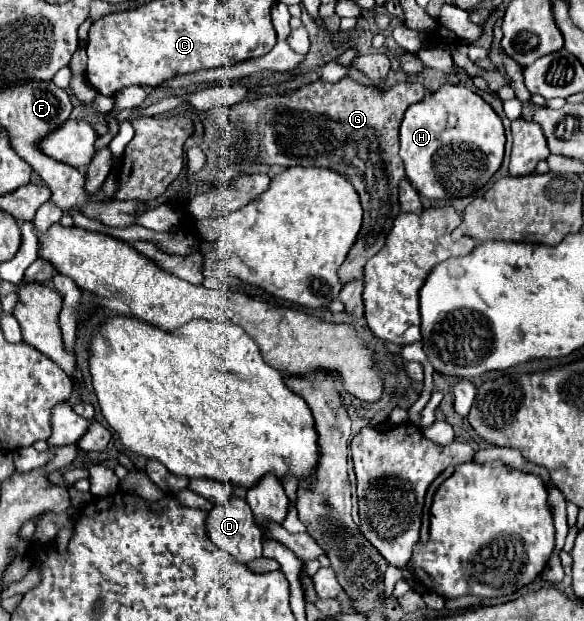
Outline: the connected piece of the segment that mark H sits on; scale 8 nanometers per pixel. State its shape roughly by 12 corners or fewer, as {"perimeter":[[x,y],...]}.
{"perimeter":[[473,90],[409,106],[401,158],[429,200],[477,194],[505,128]]}

